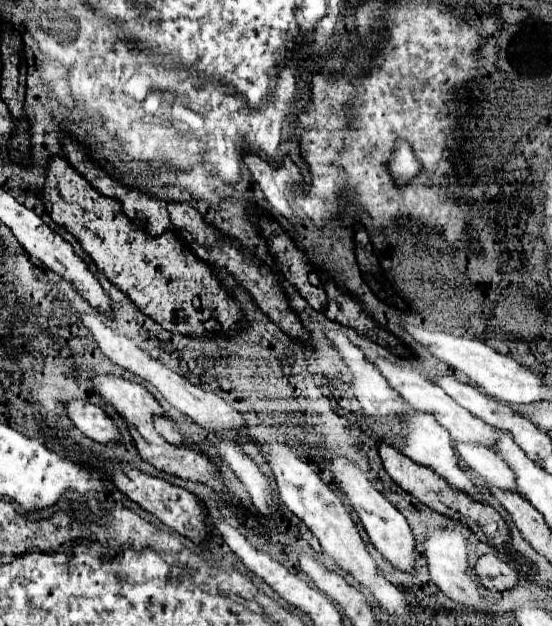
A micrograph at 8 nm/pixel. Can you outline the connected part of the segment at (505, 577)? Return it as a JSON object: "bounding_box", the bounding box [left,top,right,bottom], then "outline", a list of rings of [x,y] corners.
{"bounding_box":[475,553,517,591],"outline":[[[495,553],[483,555],[477,559],[475,575],[489,591],[505,591],[517,583],[515,569],[509,563],[501,561]]]}

